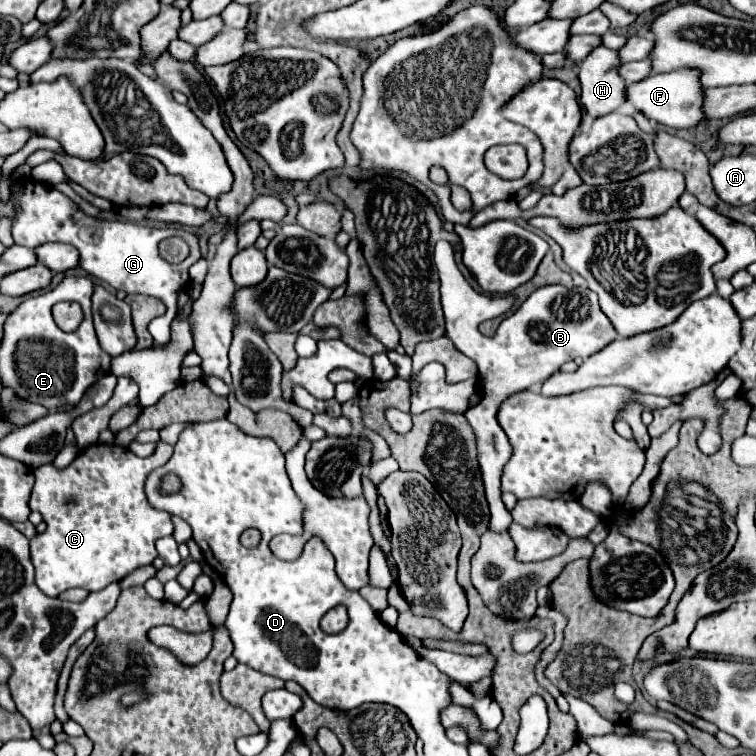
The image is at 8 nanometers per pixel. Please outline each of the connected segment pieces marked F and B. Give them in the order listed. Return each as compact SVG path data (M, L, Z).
M688 69L688 71L672 71L672 73L658 73L658 75L648 75L646 79L632 83L626 87L626 101L634 105L636 111L646 115L648 119L674 127L674 129L688 129L694 127L702 121L702 87L698 81L698 71Z
M448 241L436 243L434 261L442 281L440 293L446 317L446 335L458 351L462 351L478 365L480 373L480 385L484 393L482 401L468 409L464 415L476 435L478 463L482 471L486 501L490 505L490 531L508 531L512 517L500 499L500 475L506 459L510 459L510 443L496 421L500 403L516 391L526 391L532 385L544 383L552 373L560 369L562 363L576 357L590 357L604 349L612 339L616 339L616 331L610 319L602 313L598 295L588 287L568 289L562 285L546 285L536 289L508 319L500 323L496 335L488 339L480 333L479 325L486 319L494 319L506 313L512 307L514 297L490 297L470 287L454 263L454 251Z

